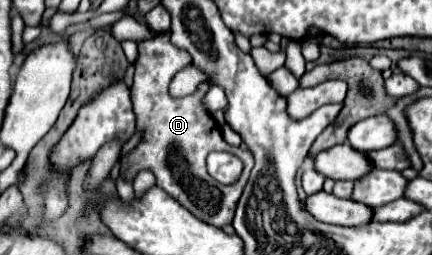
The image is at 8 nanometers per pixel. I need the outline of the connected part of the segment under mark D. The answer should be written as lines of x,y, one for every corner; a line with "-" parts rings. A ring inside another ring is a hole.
162,31
156,33
152,39
146,41
138,41
138,57
134,61
136,73
134,73
134,85
132,85
132,105
134,105
134,115
136,115
136,133
140,133
140,143
122,157
122,165
120,165
120,175
126,181
134,181
134,177
148,169
154,173
156,177
156,187
160,187
162,191
166,191
172,199
176,199
182,207
186,207
188,211
192,211
198,219
212,223
216,227
222,227
226,223
232,223
234,217
234,209
236,209
236,201
242,195
242,189
248,181
250,169
254,165
254,157
250,151
240,149
240,147
232,147
228,145
222,135
220,135
220,127
218,123
210,117
210,113
204,107
204,95
208,93
208,87
200,87
192,97
180,97
180,99
172,99
168,93
168,85
172,81
172,77
182,69
182,65
188,65
192,59
188,57
188,53
176,45
172,45
170,41
170,31
-
212,151
228,151
236,157
242,159
244,163
244,171
242,171
242,183
234,183
234,185
222,185
218,183
214,177
208,175
206,171
206,157

